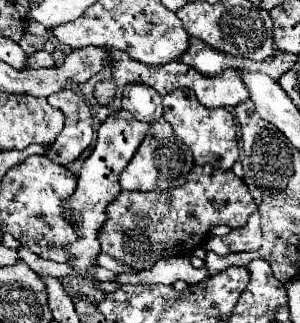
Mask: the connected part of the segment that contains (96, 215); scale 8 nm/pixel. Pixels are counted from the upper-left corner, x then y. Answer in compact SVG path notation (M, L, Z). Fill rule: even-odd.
M113 114L107 118L107 122L101 124L99 132L97 132L97 144L91 152L91 156L83 162L83 168L81 168L81 174L79 174L79 180L77 180L77 188L75 192L71 194L71 198L67 198L67 202L63 202L63 214L65 218L73 224L75 232L77 232L77 240L73 244L67 244L63 246L67 256L69 256L69 262L73 266L73 274L67 274L61 278L61 284L63 288L73 294L83 294L87 296L87 300L97 306L103 298L105 298L105 292L97 290L95 284L97 280L93 280L93 268L97 266L97 256L101 252L101 244L97 240L97 234L99 230L103 228L103 222L107 220L107 206L119 196L121 192L121 184L119 184L119 174L123 172L123 168L131 162L133 154L137 152L139 144L143 142L145 134L149 130L149 124L147 122L139 122L135 118L129 118L129 120L123 120L121 114Z

